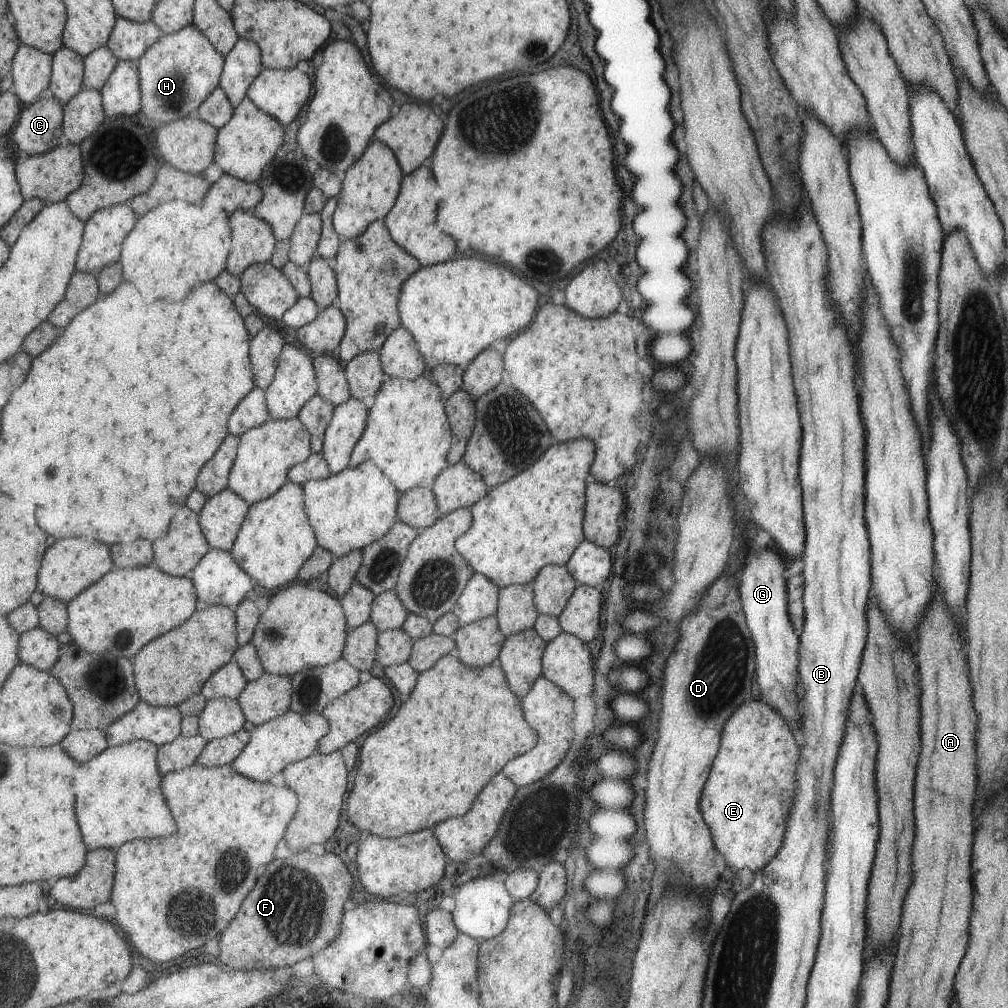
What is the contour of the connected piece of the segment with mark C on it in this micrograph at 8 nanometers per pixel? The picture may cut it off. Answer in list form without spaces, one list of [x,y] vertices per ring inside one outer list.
[[[55,97],[39,98],[33,104],[23,106],[12,133],[17,148],[25,150],[28,155],[40,155],[57,147],[57,138],[62,134],[62,114],[62,104]]]

